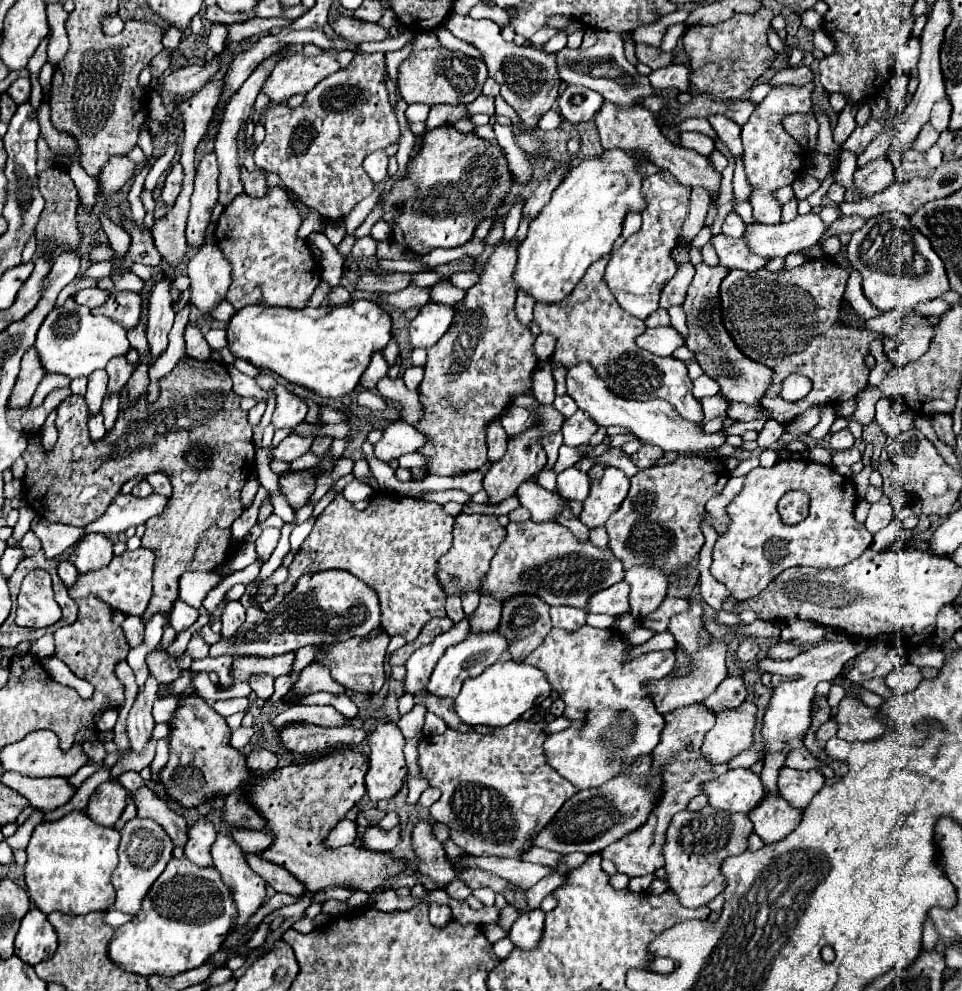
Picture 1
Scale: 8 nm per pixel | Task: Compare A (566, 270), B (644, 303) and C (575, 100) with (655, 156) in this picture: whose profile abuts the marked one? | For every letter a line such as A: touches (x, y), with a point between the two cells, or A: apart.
A: touches (627, 152)
B: touches (677, 178)
C: touches (599, 109)

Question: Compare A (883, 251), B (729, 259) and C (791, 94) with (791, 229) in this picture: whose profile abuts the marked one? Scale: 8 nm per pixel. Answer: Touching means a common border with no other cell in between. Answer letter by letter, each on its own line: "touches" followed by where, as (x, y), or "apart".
A: apart
B: touches (753, 252)
C: touches (768, 223)

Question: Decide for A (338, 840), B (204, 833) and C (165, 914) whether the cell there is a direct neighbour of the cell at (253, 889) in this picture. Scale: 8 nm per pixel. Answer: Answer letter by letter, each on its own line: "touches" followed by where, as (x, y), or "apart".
A: apart
B: touches (211, 849)
C: touches (230, 894)

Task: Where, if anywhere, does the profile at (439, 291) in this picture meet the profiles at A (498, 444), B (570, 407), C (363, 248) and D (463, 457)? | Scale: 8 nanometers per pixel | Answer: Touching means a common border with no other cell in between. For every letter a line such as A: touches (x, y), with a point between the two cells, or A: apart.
A: apart
B: apart
C: apart
D: touches (461, 299)

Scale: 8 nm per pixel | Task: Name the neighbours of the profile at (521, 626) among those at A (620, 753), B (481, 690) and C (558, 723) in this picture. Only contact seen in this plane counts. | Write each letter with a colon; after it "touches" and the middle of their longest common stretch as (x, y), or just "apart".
A: touches (539, 645)
B: touches (513, 660)
C: apart

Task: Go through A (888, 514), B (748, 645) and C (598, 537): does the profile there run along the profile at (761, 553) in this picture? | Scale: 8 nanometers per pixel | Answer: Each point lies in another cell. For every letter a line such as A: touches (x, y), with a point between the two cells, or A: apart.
A: touches (867, 528)
B: apart
C: apart

